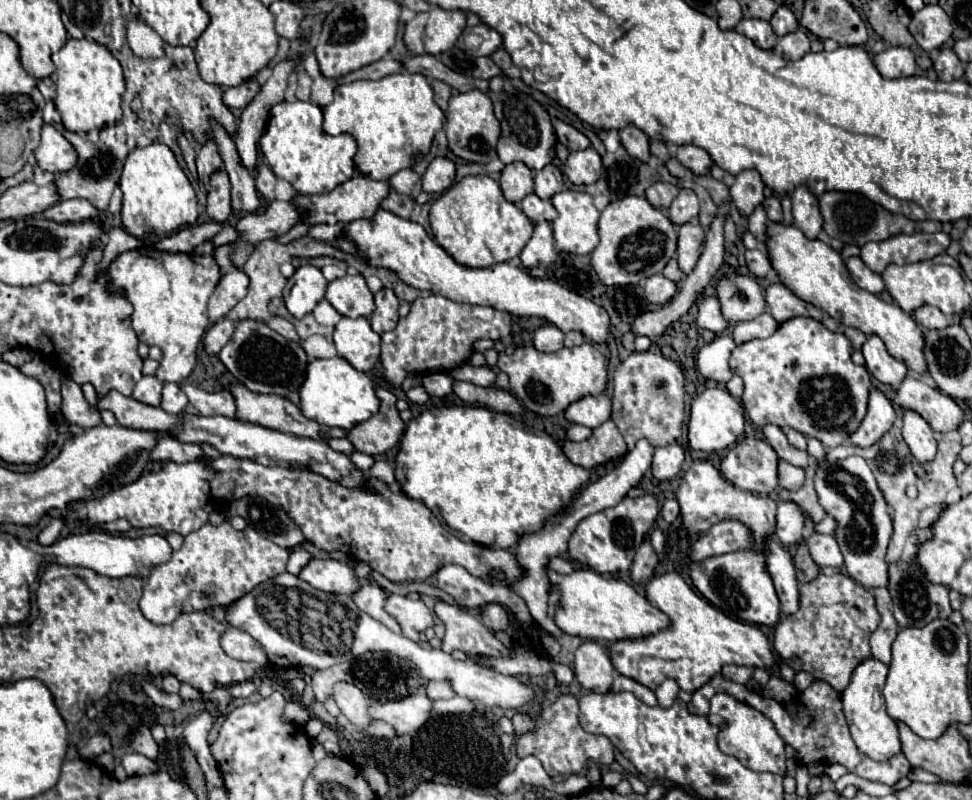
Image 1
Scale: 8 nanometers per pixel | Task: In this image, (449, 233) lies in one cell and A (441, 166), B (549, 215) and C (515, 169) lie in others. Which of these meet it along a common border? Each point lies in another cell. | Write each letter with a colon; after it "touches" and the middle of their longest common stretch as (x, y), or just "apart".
A: touches (444, 190)
B: touches (525, 215)
C: touches (504, 196)

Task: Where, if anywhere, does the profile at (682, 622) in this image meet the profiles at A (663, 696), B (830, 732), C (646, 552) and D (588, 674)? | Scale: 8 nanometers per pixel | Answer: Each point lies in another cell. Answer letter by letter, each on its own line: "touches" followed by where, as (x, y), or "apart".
A: touches (672, 679)
B: touches (705, 683)
C: touches (649, 579)
D: touches (611, 659)

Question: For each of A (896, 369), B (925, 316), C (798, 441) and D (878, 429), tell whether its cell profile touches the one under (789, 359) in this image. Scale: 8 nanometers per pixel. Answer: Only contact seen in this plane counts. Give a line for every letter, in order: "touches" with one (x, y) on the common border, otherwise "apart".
A: touches (868, 370)
B: apart
C: touches (796, 430)
D: touches (863, 417)

